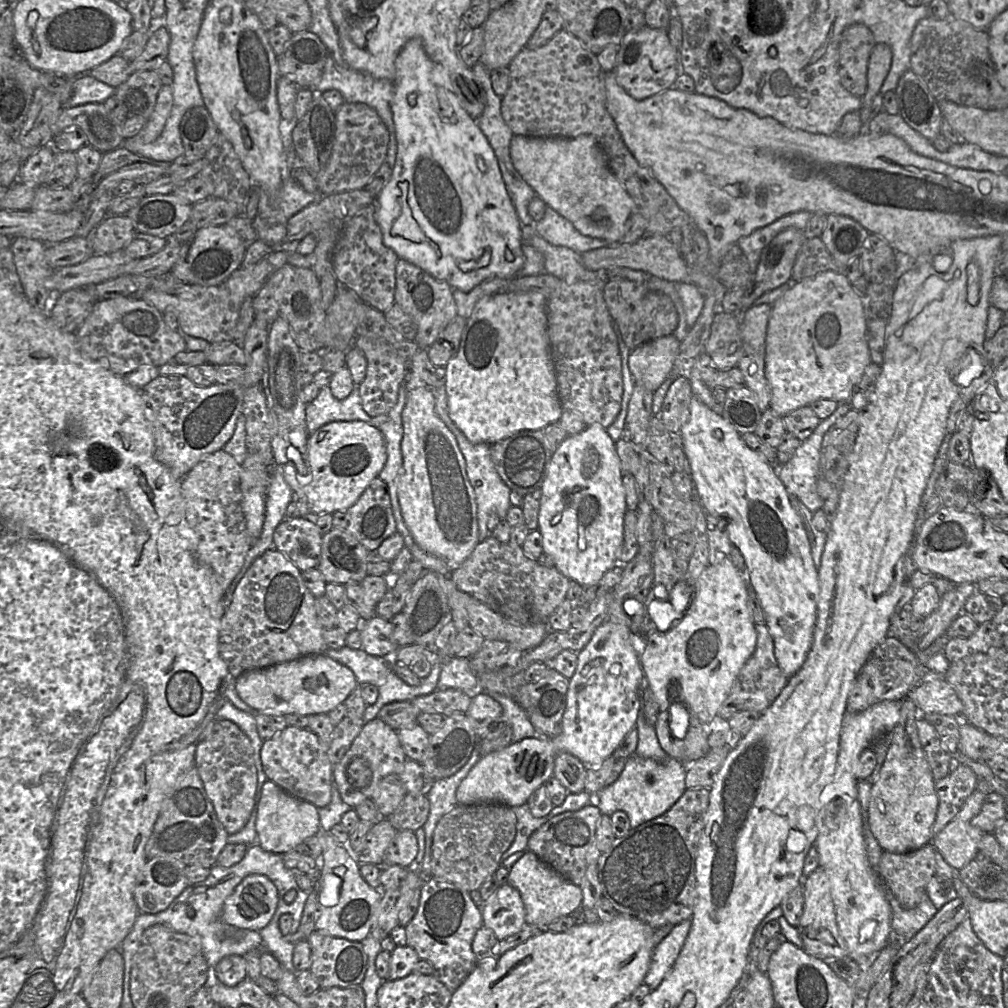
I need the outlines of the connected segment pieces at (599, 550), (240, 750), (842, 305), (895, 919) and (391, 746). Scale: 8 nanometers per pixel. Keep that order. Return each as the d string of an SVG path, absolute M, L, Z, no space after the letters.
M592 424L576 435L567 436L552 454L541 487L538 530L543 551L551 557L558 571L584 588L598 583L607 571L617 565L617 553L623 543L627 507L615 443L600 424Z
M214 720L204 739L197 746L196 767L217 818L229 834L239 832L250 818L257 787L257 770L250 739L235 723L229 720Z
M824 271L792 283L771 307L765 352L765 377L771 391L770 409L783 418L820 399L830 399L851 409L857 384L872 362L867 342L863 296L842 271Z
M883 884L883 892L893 909L889 942L898 942L902 946L918 933L938 912L927 894L913 909L904 909L892 891Z
M379 718L364 724L350 749L333 768L334 782L342 800L353 809L367 799L372 799L378 783L387 775L400 775L407 756L398 733Z

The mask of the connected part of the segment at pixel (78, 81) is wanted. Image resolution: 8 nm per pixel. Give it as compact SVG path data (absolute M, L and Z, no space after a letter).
M89 74L74 78L72 94L64 106L75 107L86 103L103 103L114 95L116 88L109 86Z

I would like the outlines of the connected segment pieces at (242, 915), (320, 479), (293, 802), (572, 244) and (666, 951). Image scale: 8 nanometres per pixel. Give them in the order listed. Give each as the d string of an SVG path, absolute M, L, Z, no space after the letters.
M250 874L225 900L222 919L240 929L259 931L271 921L278 906L278 891L265 875Z
M334 421L323 425L309 434L307 455L309 474L300 475L292 465L282 466L282 473L293 492L302 491L306 495L312 518L324 513L334 514L351 507L378 477L387 460L385 440L381 431L363 421Z
M271 780L262 787L256 819L257 843L267 852L284 854L316 835L321 829L318 808L307 801L298 799Z
M549 206L544 217L535 222L535 230L549 244L567 247L580 254L609 244L605 240L582 235L570 221Z
M691 919L685 920L673 929L655 946L650 968L644 978L644 984L651 990L656 989L675 963L687 938L691 927Z

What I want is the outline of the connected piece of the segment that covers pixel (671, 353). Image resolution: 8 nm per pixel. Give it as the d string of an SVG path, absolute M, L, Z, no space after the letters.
M673 334L648 341L629 354L628 365L634 384L652 392L672 375L680 341Z

